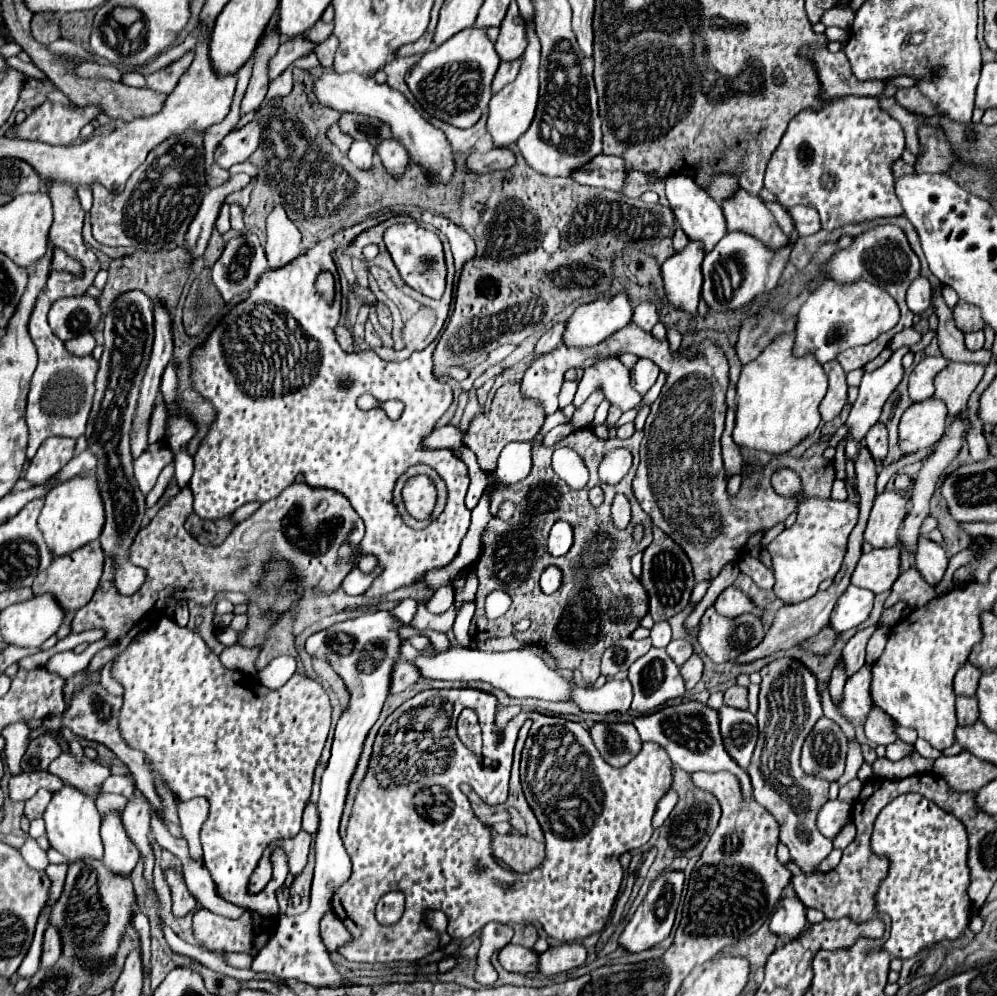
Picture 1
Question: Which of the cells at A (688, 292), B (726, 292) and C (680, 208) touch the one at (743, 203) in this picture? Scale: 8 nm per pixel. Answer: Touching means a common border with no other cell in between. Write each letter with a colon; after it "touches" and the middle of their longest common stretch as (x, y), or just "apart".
A: apart
B: touches (760, 240)
C: touches (724, 217)

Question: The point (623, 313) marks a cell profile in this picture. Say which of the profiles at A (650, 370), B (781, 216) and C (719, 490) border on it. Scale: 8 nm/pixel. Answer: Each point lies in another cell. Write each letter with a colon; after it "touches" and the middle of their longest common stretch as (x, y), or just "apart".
A: apart
B: apart
C: touches (597, 343)

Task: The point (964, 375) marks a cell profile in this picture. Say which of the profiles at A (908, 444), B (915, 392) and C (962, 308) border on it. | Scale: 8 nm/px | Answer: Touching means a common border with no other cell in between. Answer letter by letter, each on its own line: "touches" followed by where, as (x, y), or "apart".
A: touches (943, 402)
B: touches (936, 375)
C: apart

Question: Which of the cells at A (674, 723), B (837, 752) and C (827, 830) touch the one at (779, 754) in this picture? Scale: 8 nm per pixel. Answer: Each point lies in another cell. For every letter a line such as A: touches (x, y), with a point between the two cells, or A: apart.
A: touches (750, 782)
B: touches (801, 750)
C: touches (822, 833)

